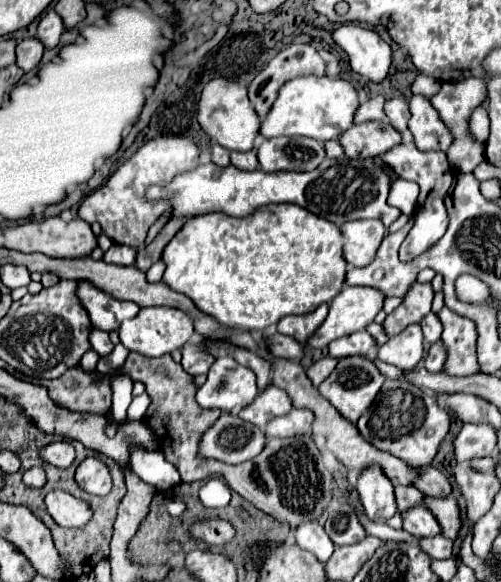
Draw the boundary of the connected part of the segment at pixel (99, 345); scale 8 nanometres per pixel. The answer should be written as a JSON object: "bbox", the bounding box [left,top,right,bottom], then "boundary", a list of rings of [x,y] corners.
{"bbox":[90,327,114,355],"boundary":[[[96,327],[90,329],[90,345],[92,345],[92,349],[98,351],[98,355],[106,355],[114,347],[112,341],[110,341],[110,337],[108,337],[108,333],[100,331]]]}

